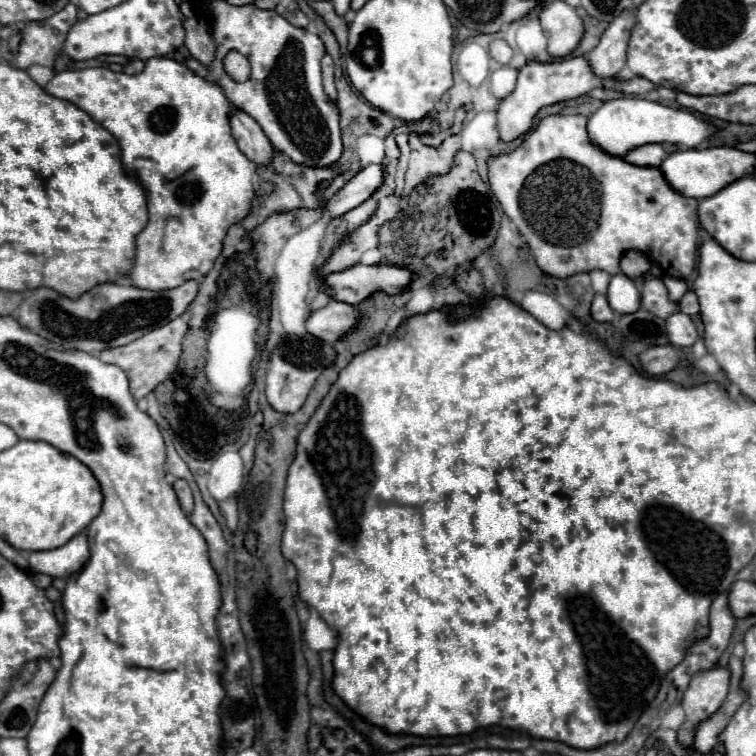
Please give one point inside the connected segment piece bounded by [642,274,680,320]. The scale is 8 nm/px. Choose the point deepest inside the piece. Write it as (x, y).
(655, 298)

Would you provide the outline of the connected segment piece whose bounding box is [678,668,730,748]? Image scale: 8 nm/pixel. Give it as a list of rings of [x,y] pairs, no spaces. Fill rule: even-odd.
[[[712,668],[692,678],[680,704],[686,714],[686,720],[678,730],[678,744],[682,748],[694,746],[696,728],[724,704],[728,696],[728,682],[730,682],[728,668]]]

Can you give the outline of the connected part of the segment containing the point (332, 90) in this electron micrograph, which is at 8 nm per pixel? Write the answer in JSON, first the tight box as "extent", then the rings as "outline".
{"extent":[322,54,336,100],"outline":[[[326,54],[322,58],[322,78],[324,78],[324,90],[326,94],[336,100],[336,86],[334,86],[334,62],[332,58]]]}

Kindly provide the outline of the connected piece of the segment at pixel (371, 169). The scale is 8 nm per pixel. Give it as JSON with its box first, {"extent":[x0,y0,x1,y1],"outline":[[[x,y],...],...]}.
{"extent":[328,164,384,218],"outline":[[[370,164],[362,168],[330,202],[328,202],[328,214],[330,218],[342,216],[344,212],[360,206],[366,202],[384,180],[384,164]]]}

